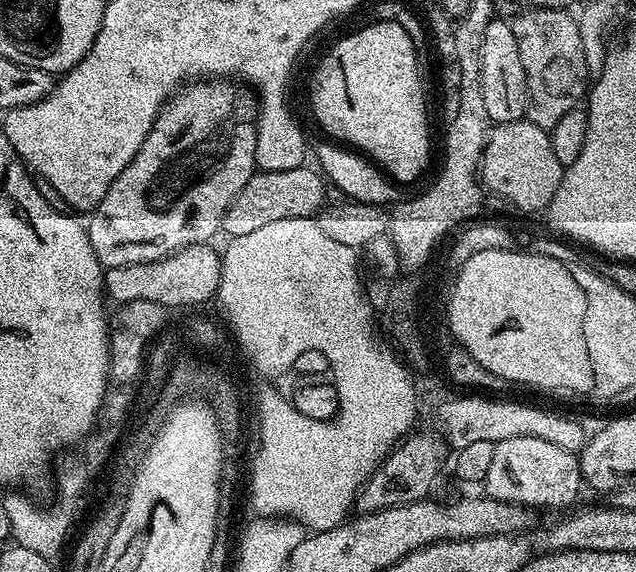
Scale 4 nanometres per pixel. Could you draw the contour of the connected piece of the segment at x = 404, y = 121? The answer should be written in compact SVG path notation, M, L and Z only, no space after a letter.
M375 21L364 29L359 29L356 33L351 33L348 37L343 37L323 58L319 61L319 66L315 69L315 74L311 77L311 113L319 120L319 125L324 129L328 138L366 155L375 163L395 183L401 181L415 181L427 169L427 160L431 157L431 129L427 126L427 101L423 98L424 78L419 72L420 54L413 47L413 39L405 32L405 27L401 27L396 21Z

